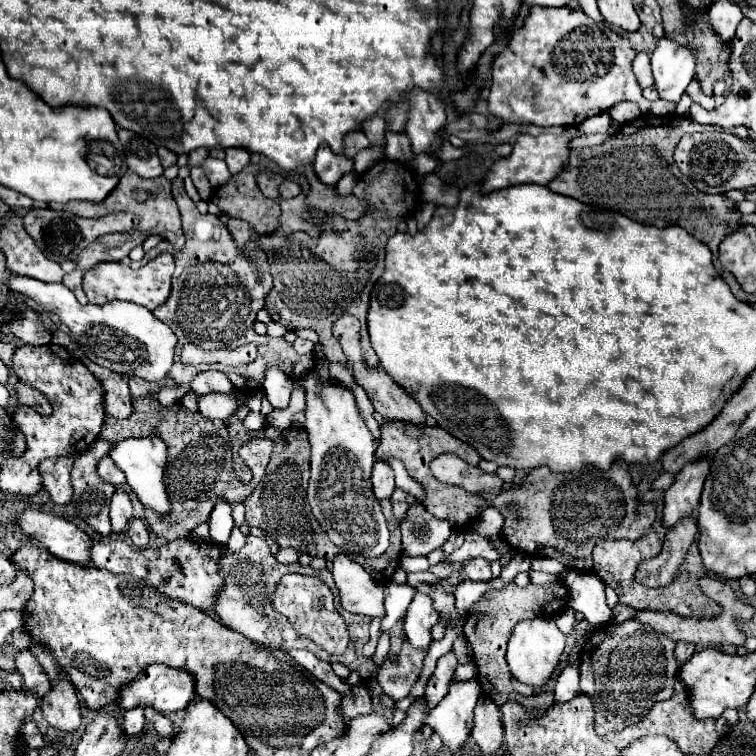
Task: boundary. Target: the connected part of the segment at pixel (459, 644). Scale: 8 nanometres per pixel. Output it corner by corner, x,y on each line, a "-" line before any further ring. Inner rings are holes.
464,635
462,637
458,637
456,641
454,641
452,650
456,653
456,658
459,663
464,664
471,659
471,652
468,645
468,641
464,639

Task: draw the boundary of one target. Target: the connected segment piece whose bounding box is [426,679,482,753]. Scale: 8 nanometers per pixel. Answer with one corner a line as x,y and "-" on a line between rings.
476,679
452,681
448,695
428,713
426,723
442,737
452,753
468,739
472,731
474,707
482,689

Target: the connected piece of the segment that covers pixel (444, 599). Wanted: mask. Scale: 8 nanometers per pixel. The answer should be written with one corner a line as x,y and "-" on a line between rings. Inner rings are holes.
418,583
418,591
422,591
422,593
426,593
426,595
432,597
434,609
436,609
440,615
448,617
450,621
454,621
454,619
458,617
458,615
456,615
456,609
454,609
454,595
444,593
442,589
438,589
438,587
432,585
432,583

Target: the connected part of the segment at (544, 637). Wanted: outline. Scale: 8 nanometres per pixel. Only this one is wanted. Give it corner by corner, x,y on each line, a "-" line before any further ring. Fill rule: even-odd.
536,617
536,619
530,619
530,621
520,621
514,627
512,637
508,641
506,659
508,659
508,665
510,665
512,675
518,681
522,681
526,685
532,685
536,689
544,689
546,681
550,679
552,671
556,669
556,665
560,661
562,651
564,651
564,635
556,627
554,619

